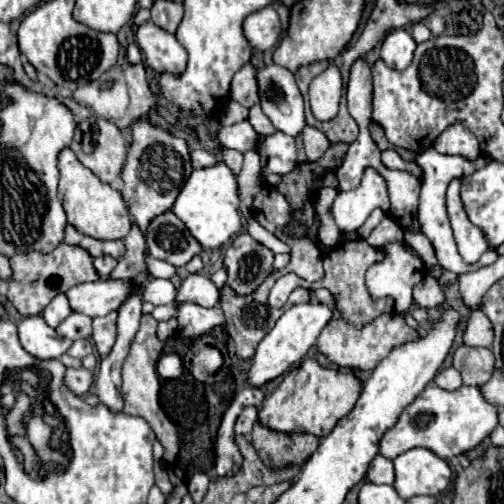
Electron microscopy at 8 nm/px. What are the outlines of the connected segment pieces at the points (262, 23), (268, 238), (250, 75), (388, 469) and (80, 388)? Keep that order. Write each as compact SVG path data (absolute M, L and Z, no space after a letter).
M266 6L244 20L244 34L252 48L268 50L274 48L280 40L280 18L272 6Z
M248 218L248 234L258 240L260 244L268 246L274 254L290 254L290 246L280 242L272 232L268 232L266 228L262 228L254 218Z
M252 64L242 66L234 78L232 78L232 88L230 88L230 98L240 102L242 106L250 108L260 102L258 90L256 90L256 68Z
M376 454L376 458L370 462L366 478L374 484L392 484L394 482L394 466L392 460L384 458L382 454Z
M68 368L66 370L66 386L76 394L76 396L84 396L88 390L90 390L90 386L92 386L92 380L94 380L94 376L92 376L92 372L90 370L86 370L86 368Z

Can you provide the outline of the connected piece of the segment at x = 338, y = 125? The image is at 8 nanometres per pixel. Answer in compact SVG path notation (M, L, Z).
M344 100L340 102L338 116L332 118L332 120L328 120L328 122L318 122L318 120L312 116L310 108L306 106L306 124L310 124L310 126L322 130L322 132L328 136L328 140L330 140L332 144L336 144L336 142L352 144L352 142L356 140L356 134L358 134L358 126L356 126L354 118L348 114Z

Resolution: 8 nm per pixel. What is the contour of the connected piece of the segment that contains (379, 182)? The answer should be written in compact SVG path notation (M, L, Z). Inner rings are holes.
M368 168L364 172L362 184L356 190L338 192L338 198L332 206L332 216L340 232L348 234L356 232L374 208L388 212L388 194L384 178L376 170Z

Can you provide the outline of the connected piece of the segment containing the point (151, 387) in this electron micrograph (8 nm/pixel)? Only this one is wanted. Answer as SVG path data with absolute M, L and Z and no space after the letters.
M142 316L142 320L140 320L140 330L138 330L138 334L136 334L136 338L130 346L130 354L124 360L124 368L122 368L122 394L124 394L124 412L126 414L136 414L150 424L156 438L164 446L162 462L164 462L166 468L170 468L170 466L174 466L180 440L178 440L178 432L176 432L174 424L168 420L168 416L160 408L160 400L158 400L160 378L158 378L158 372L156 372L156 364L158 364L158 358L162 354L164 342L158 340L158 336L156 336L156 324L158 322L152 316Z

